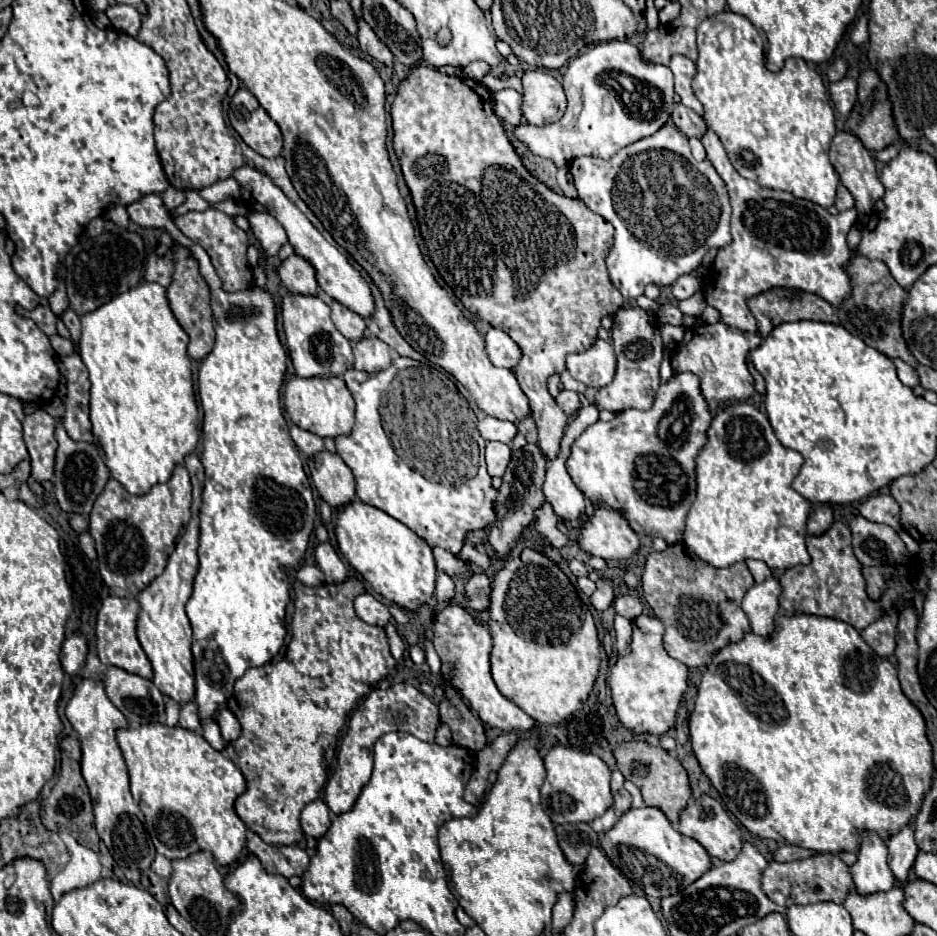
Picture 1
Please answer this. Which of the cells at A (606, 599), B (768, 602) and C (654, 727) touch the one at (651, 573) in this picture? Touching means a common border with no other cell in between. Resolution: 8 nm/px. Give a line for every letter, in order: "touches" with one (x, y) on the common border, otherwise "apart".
A: apart
B: touches (743, 608)
C: touches (665, 648)

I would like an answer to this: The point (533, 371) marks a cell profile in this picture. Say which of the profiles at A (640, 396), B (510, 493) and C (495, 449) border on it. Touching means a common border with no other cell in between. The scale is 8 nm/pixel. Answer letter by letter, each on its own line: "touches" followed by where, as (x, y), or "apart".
A: touches (617, 309)
B: touches (541, 451)
C: apart

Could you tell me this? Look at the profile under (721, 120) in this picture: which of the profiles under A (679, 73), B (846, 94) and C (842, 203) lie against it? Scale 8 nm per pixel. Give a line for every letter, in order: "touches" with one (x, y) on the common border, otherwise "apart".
A: touches (693, 90)
B: touches (829, 97)
C: touches (836, 193)

